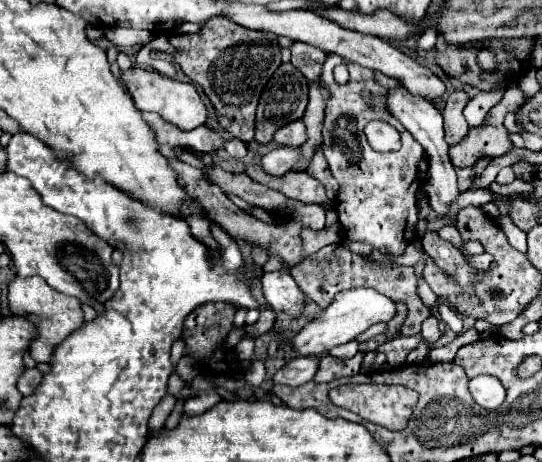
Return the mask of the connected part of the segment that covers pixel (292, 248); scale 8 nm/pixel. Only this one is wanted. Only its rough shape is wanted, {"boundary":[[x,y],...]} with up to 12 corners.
{"boundary":[[168,158],[180,186],[234,240],[260,244],[284,272],[302,258],[300,224],[272,226],[240,210],[198,168]]}

